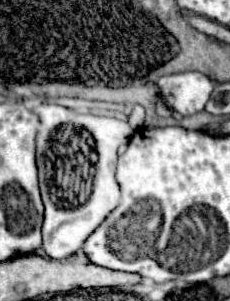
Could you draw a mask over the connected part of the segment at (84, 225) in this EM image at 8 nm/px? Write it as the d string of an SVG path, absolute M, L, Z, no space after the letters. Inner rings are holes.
M42 103L36 109L40 117L40 131L36 137L36 163L40 177L40 191L44 201L44 225L42 225L42 249L52 259L64 259L82 249L86 237L106 219L106 215L118 205L120 189L114 179L116 151L122 141L128 141L134 129L118 119L74 115L66 107L54 103ZM76 141L94 141L92 151L78 149ZM56 203L80 203L78 207L60 207Z

